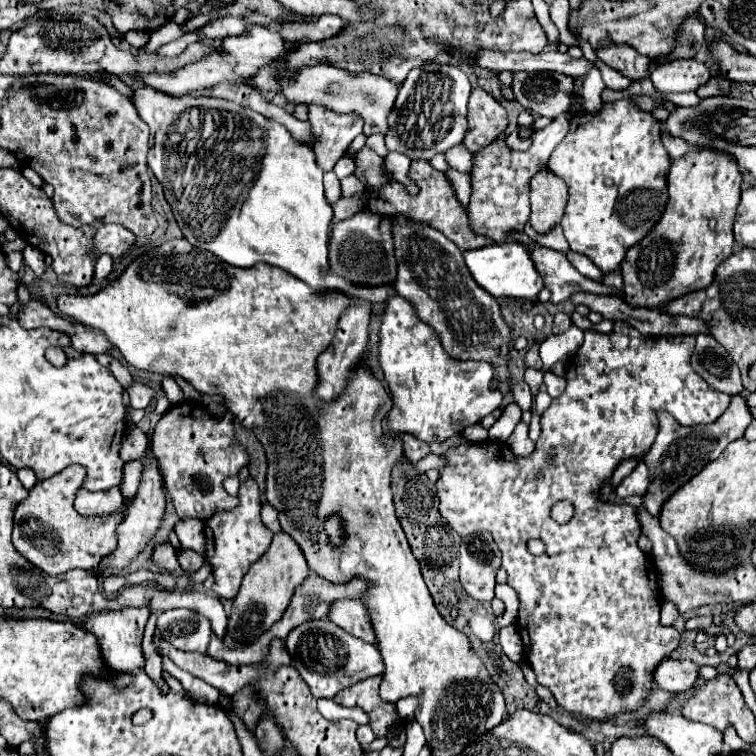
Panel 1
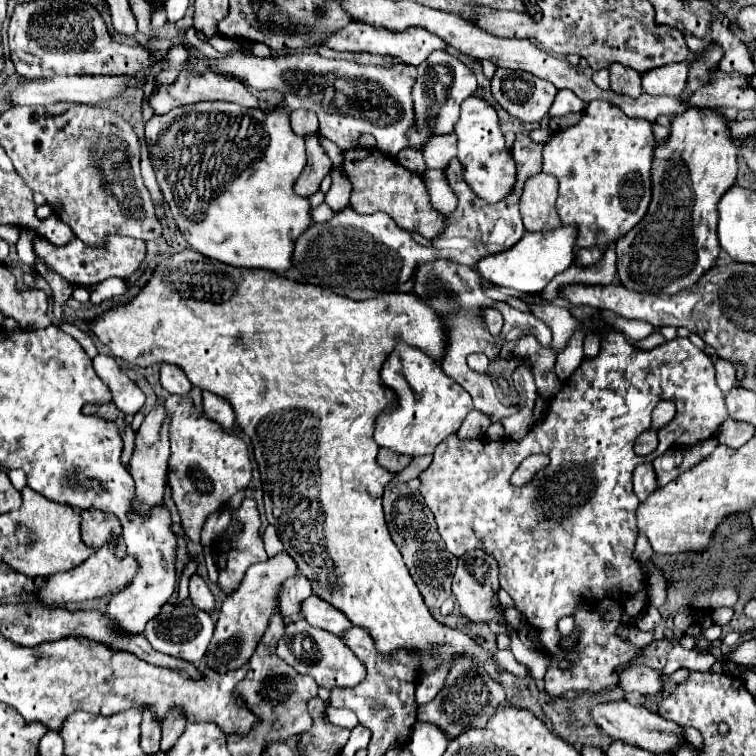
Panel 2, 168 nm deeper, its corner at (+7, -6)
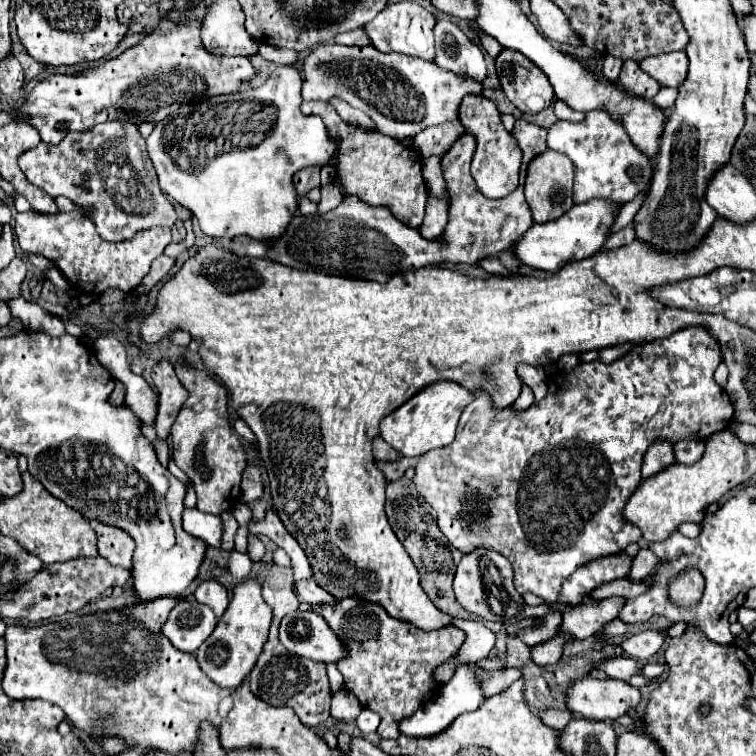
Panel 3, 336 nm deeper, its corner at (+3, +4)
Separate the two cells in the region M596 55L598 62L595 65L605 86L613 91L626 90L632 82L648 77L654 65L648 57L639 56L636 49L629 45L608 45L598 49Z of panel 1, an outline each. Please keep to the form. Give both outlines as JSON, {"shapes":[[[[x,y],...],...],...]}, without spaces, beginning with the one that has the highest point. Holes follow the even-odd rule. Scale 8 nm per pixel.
{"shapes":[[[[608,45],[597,50],[598,60],[604,61],[628,80],[635,82],[648,77],[653,62],[648,57],[639,56],[629,45]]],[[[598,60],[595,65],[601,72],[601,76],[603,77],[604,84],[607,88],[612,89],[613,91],[623,91],[632,85],[632,81],[615,71],[610,65],[606,65],[604,61]]]]}

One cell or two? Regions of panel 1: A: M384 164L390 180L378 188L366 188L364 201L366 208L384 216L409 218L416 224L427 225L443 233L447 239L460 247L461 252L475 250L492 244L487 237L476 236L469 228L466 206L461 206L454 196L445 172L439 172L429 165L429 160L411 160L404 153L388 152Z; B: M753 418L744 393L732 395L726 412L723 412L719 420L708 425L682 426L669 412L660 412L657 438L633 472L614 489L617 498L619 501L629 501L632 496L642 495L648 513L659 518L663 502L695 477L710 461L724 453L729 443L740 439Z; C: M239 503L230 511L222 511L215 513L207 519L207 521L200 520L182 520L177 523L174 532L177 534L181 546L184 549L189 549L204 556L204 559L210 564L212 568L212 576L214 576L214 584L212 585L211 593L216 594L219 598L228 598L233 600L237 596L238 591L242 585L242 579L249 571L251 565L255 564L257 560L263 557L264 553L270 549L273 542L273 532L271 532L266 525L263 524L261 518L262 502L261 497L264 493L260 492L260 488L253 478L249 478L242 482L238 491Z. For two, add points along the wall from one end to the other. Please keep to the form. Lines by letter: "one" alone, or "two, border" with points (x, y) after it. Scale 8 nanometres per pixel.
A: two, border (412, 160), (407, 176), (417, 187), (416, 193), (409, 193), (398, 180), (390, 179)
B: two, border (642, 460), (649, 470), (649, 483), (644, 495)
C: two, border (204, 522), (205, 539), (204, 555)

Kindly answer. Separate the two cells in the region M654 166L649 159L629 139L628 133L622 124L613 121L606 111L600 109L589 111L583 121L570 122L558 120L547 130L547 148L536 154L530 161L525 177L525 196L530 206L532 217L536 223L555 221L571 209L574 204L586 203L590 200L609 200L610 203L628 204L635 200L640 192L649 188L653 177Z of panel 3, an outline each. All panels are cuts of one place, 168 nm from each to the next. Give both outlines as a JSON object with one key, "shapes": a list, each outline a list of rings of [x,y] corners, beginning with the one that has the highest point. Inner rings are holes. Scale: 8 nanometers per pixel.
{"shapes":[[[[600,109],[589,111],[580,122],[558,120],[547,130],[547,148],[568,156],[574,164],[574,204],[595,199],[609,200],[620,206],[628,204],[649,188],[653,177],[654,166],[632,143],[622,124]]],[[[546,148],[530,161],[525,177],[525,196],[536,223],[555,221],[574,206],[573,186],[575,168],[568,156]]]]}

